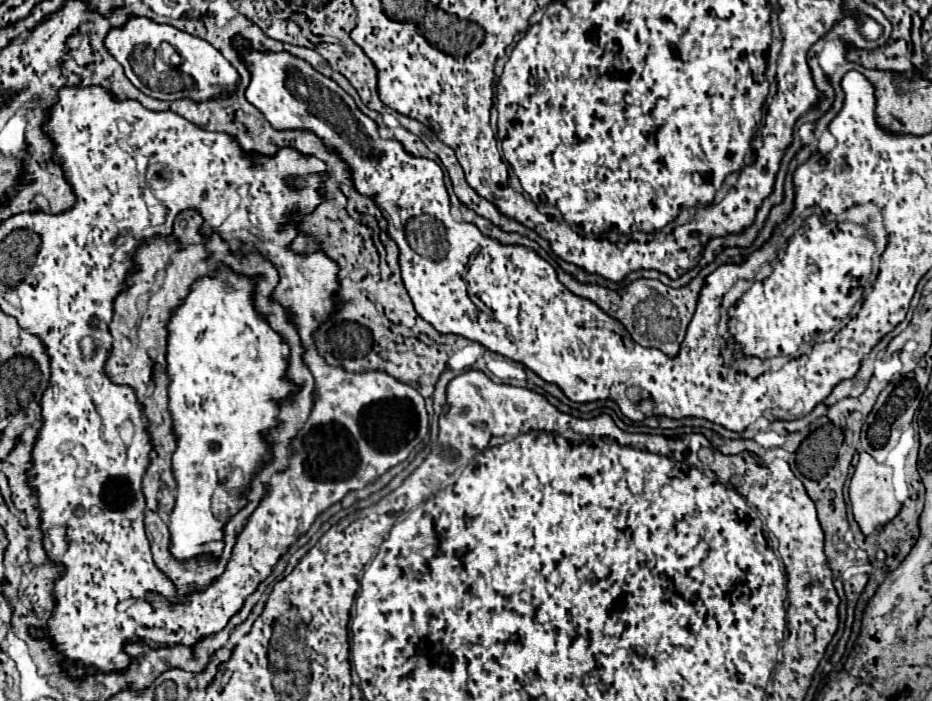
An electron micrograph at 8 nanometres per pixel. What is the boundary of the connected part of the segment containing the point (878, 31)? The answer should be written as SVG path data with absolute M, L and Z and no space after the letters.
M864 17L864 25L862 25L862 35L866 39L878 39L882 35L882 27L878 23L874 23L872 19Z

